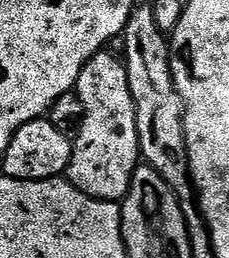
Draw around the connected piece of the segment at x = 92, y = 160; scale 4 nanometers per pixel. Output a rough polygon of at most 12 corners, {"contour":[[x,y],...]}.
{"contour":[[104,48],[75,85],[65,178],[119,202],[141,155],[127,64]]}

